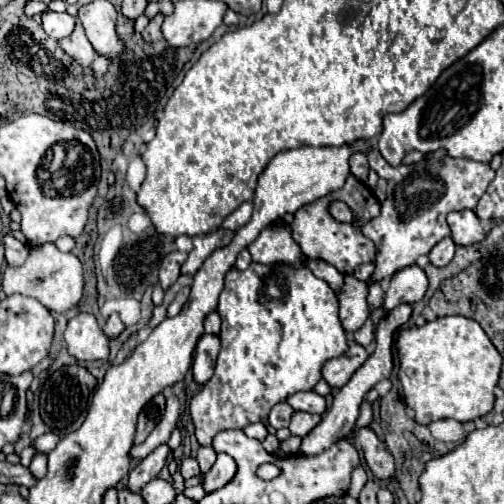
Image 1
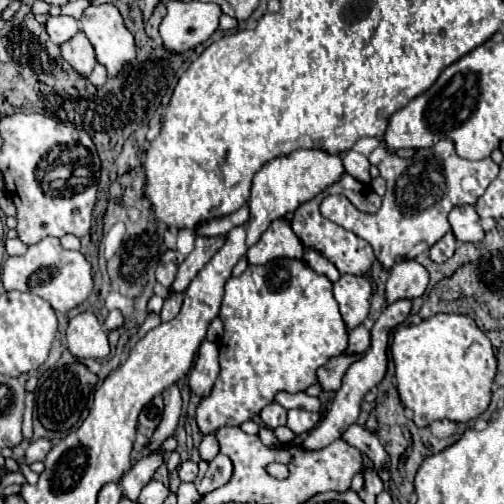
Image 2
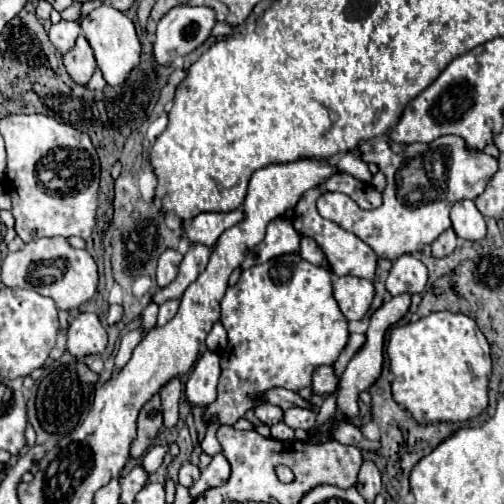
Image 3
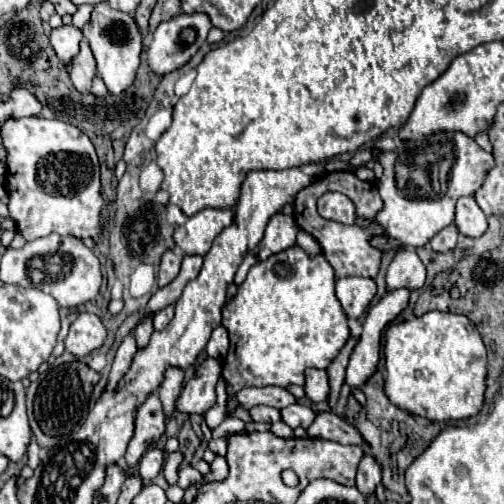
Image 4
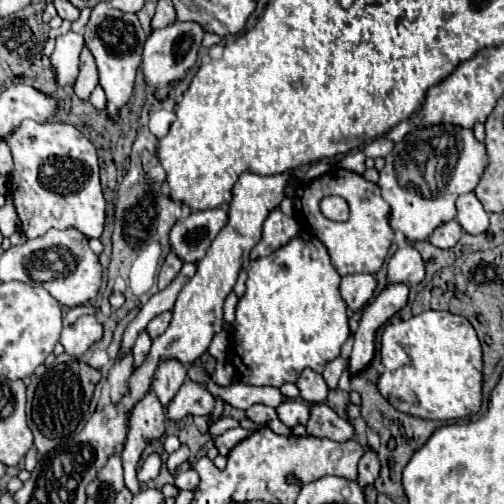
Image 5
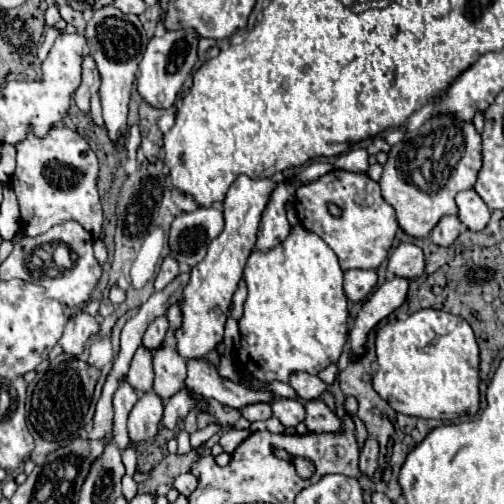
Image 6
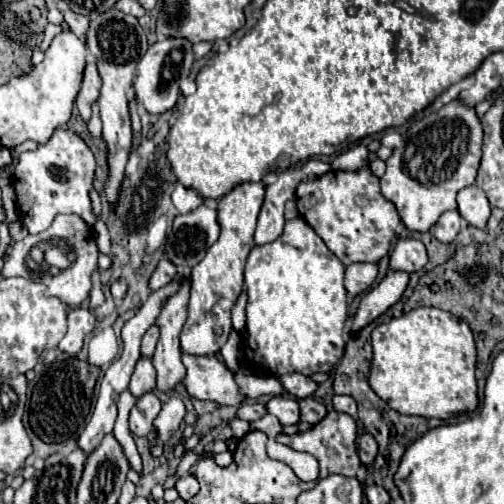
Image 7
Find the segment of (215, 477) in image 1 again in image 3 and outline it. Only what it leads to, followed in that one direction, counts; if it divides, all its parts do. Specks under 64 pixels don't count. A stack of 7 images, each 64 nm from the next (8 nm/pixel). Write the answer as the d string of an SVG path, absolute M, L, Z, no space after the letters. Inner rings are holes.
M216 454L212 458L210 466L206 470L202 470L202 476L198 478L198 482L190 488L192 498L202 496L210 488L216 488L216 486L226 484L228 482L228 476L230 476L230 464L228 464L226 456L224 454Z

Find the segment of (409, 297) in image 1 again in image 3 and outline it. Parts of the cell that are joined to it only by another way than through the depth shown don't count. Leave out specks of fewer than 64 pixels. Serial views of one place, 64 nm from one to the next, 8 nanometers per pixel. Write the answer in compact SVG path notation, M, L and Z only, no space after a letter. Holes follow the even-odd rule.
M406 254L392 264L392 270L386 280L386 290L392 296L398 296L400 292L418 294L424 290L426 282L428 282L428 270L420 262L420 258L414 254Z

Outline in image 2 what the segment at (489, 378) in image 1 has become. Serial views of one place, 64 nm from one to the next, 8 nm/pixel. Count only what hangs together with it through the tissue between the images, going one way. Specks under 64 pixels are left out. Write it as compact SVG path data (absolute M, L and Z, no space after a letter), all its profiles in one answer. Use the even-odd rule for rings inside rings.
M434 314L414 326L400 326L394 332L392 356L400 400L414 412L416 426L430 426L436 420L468 422L488 406L496 376L496 354L486 334L464 314Z

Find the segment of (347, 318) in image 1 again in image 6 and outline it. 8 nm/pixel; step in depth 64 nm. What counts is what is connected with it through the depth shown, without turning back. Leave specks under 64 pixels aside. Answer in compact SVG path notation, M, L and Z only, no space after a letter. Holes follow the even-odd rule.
M348 270L344 272L344 294L348 302L358 304L370 296L376 286L374 270Z

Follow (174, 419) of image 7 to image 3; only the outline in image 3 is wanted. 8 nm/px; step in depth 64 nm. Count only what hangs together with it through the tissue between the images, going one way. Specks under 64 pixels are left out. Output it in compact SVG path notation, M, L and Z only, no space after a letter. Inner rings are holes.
M206 348L204 354L198 358L192 374L186 382L186 396L190 404L208 406L216 400L216 384L220 376L220 358L214 350Z

